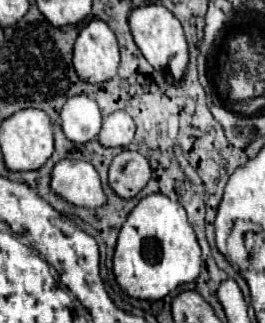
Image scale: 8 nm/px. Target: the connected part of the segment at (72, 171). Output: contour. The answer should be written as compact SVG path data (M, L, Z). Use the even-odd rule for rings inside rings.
M63 159L53 169L51 189L65 197L73 205L81 207L103 207L107 205L107 195L101 185L97 169L79 159Z

